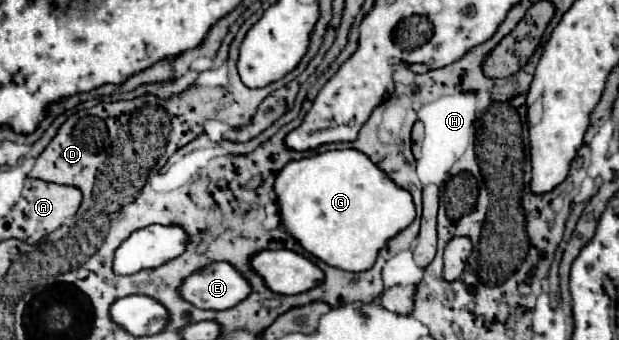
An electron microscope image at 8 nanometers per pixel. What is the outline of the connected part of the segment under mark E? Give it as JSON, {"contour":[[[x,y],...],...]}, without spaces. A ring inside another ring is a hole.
{"contour":[[[219,261],[189,275],[179,291],[199,309],[229,309],[251,293],[251,285],[231,263]]]}

